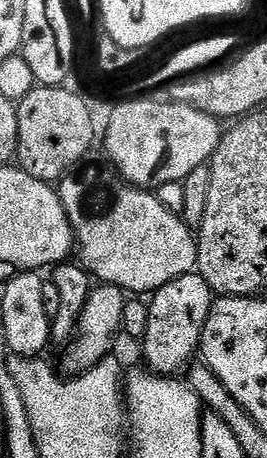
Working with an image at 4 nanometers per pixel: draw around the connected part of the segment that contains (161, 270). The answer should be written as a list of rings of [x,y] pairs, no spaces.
[[[85,166],[67,174],[57,191],[74,230],[77,257],[82,257],[79,259],[87,274],[99,283],[119,286],[131,295],[150,296],[155,290],[164,288],[164,284],[185,274],[195,273],[198,264],[198,243],[195,235],[179,215],[168,212],[168,208],[160,204],[157,193],[141,186],[130,185],[113,169],[101,170],[98,166]]]

